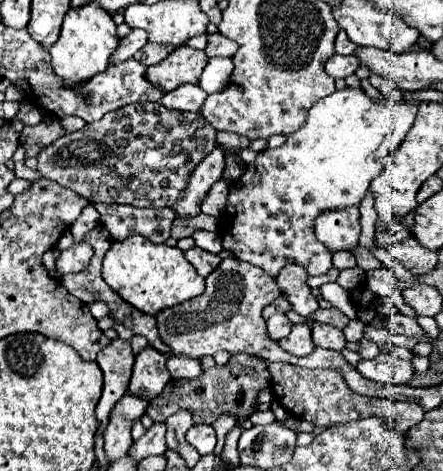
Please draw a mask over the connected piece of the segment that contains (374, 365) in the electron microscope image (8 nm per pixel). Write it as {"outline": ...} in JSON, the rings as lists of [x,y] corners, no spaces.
{"outline":[[[379,353],[375,359],[369,361],[359,361],[357,371],[365,379],[391,385],[407,385],[415,373],[411,361],[401,361],[399,357],[387,353]]]}

